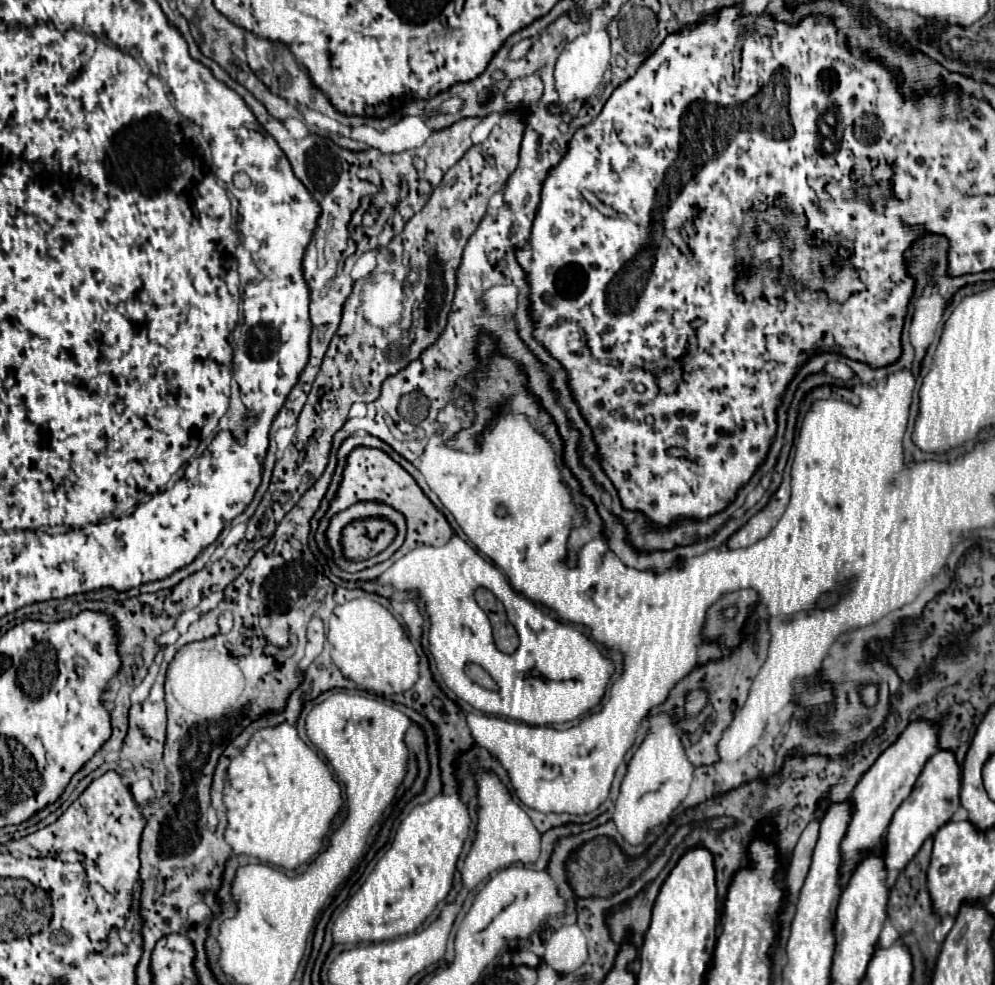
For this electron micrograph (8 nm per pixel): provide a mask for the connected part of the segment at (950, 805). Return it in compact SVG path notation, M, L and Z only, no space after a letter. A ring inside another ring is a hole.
M940 749L928 759L912 793L896 809L888 825L888 831L884 837L886 839L886 867L888 869L906 867L906 863L918 853L922 843L930 835L934 835L944 823L948 823L958 807L960 807L960 767L952 751Z

